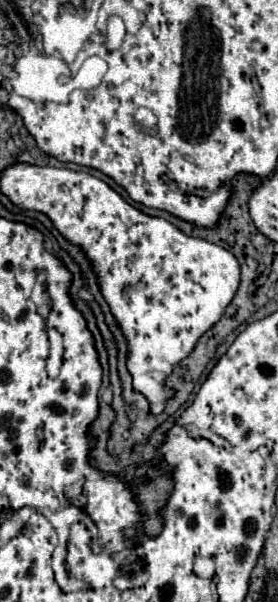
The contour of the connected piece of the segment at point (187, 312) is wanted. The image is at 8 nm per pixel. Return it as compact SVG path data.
M54 223L58 231L72 243L84 247L88 259L94 261L102 295L108 301L114 317L118 319L128 339L128 371L134 379L134 389L144 393L150 401L152 413L162 413L164 401L172 397L172 391L164 389L166 375L194 349L202 333L206 333L224 313L232 301L238 283L240 267L234 255L224 247L208 243L198 237L182 233L172 223Z

